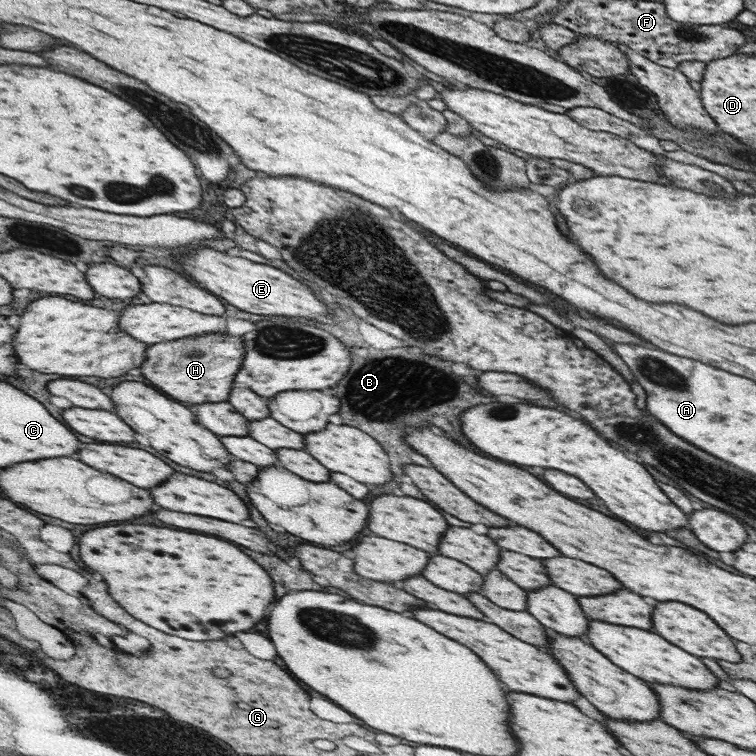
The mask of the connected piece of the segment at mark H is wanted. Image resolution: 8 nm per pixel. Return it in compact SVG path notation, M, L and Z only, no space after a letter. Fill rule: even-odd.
M204 334L200 338L184 338L180 342L164 342L148 350L148 362L142 366L142 374L164 394L190 404L202 402L226 402L232 390L236 372L243 364L245 344L240 336L228 334Z

